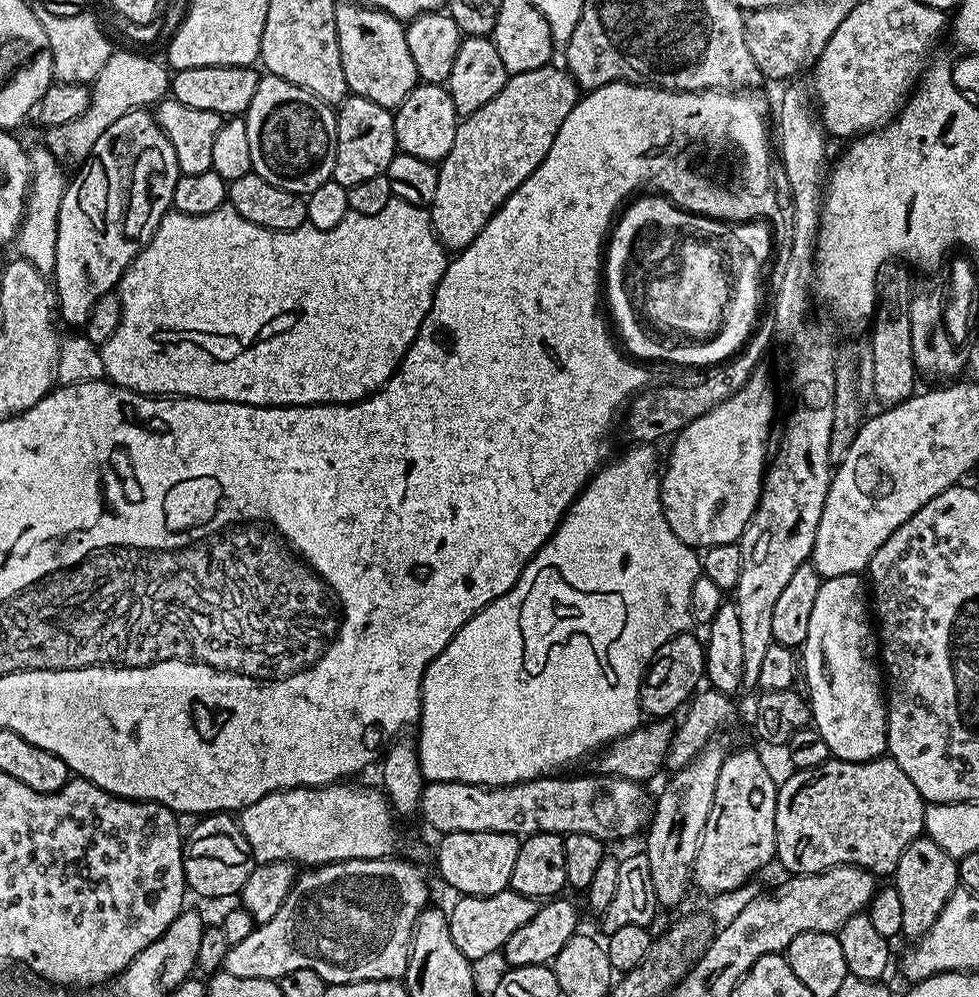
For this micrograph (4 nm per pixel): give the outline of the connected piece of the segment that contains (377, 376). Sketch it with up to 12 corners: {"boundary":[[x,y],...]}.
{"boundary":[[429,209],[170,210],[104,376],[355,404],[448,269]]}

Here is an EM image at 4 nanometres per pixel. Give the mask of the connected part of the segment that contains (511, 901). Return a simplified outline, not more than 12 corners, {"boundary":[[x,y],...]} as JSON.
{"boundary":[[460,896],[450,938],[473,962],[534,918],[537,897]]}

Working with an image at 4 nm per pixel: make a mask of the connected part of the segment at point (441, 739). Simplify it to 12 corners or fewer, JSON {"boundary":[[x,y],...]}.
{"boundary":[[605,463],[424,671],[425,781],[632,732],[702,560]]}

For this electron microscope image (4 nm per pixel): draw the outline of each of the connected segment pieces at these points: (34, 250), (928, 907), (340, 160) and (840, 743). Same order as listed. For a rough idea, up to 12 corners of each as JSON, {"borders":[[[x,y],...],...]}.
{"borders":[[[30,152],[24,217],[14,247],[34,270],[55,273],[65,165]],[[921,834],[894,879],[902,933],[934,926],[960,884],[957,857]],[[351,94],[335,113],[332,179],[385,175],[395,115]],[[824,580],[802,646],[837,760],[888,750],[870,588]]]}

